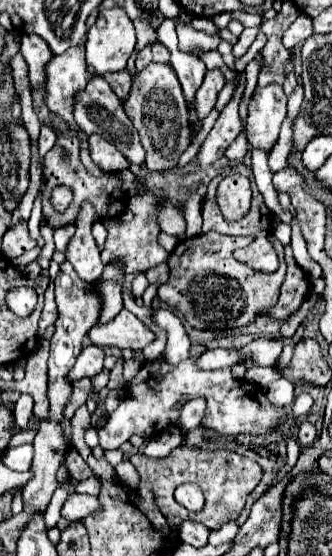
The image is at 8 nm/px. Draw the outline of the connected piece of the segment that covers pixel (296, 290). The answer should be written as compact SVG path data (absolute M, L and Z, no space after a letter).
M285 246L284 253L286 264L288 264L288 274L286 274L286 280L282 284L282 290L280 290L280 300L270 310L270 316L274 316L274 318L286 318L286 316L290 316L292 312L296 312L300 308L300 304L310 294L308 276L296 264L296 260L292 256L292 248Z

